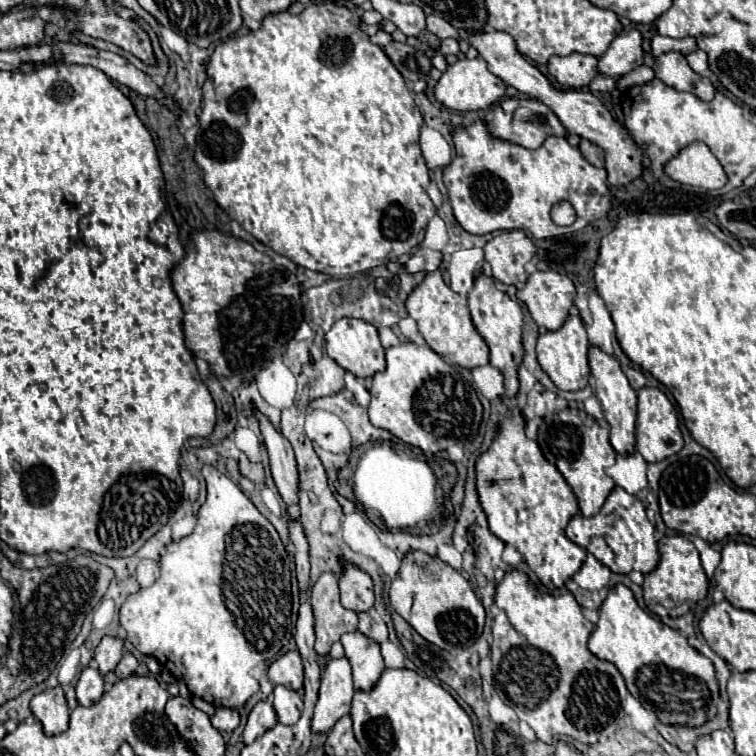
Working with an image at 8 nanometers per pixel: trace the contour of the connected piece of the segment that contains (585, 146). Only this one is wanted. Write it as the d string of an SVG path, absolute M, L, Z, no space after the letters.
M581 140L581 142L579 142L579 150L581 150L581 154L585 156L585 160L587 160L589 164L599 166L599 168L605 164L605 158L603 158L601 148L595 146L595 144L591 144L589 140Z

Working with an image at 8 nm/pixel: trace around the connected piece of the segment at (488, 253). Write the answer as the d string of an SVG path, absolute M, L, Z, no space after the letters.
M521 230L499 232L485 246L485 260L491 266L493 278L521 288L527 280L525 264L535 254L535 244Z

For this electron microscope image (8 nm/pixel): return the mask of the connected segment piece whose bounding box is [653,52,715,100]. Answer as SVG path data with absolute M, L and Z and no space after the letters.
M677 52L661 54L655 60L653 70L659 80L663 80L667 86L673 86L675 90L691 92L701 100L711 100L715 94L715 86L711 84L711 80L693 72L683 54L677 54Z

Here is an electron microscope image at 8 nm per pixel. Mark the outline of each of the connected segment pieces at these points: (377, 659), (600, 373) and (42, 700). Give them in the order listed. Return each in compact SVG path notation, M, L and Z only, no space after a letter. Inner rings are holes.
M359 632L343 634L341 644L351 664L355 690L371 690L385 670L379 646L371 644L371 640L367 640L365 636L359 636Z
M591 346L589 350L589 366L591 366L591 375L589 385L597 394L597 398L601 400L603 406L603 414L605 420L611 426L609 432L609 440L613 450L619 456L629 456L635 450L635 420L637 420L637 392L629 386L627 376L621 372L621 366L617 362L615 356L609 356L605 352L601 352L599 348Z
M61 686L49 688L31 700L31 712L43 724L45 734L61 734L69 726L69 708Z

